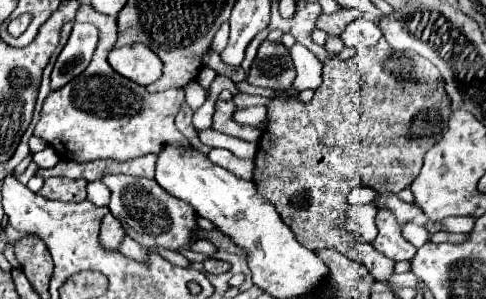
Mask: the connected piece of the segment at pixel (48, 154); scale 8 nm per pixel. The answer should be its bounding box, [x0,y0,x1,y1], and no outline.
[33,146,59,168]

